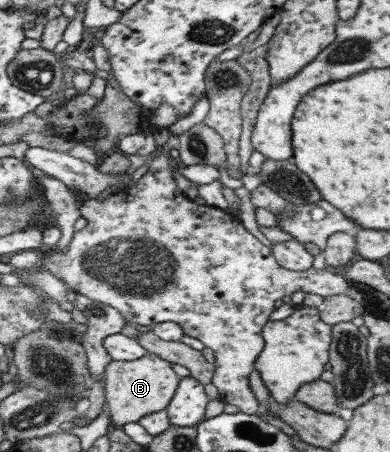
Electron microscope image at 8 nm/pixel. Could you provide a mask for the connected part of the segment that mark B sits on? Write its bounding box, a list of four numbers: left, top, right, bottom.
[103,355,180,426]

